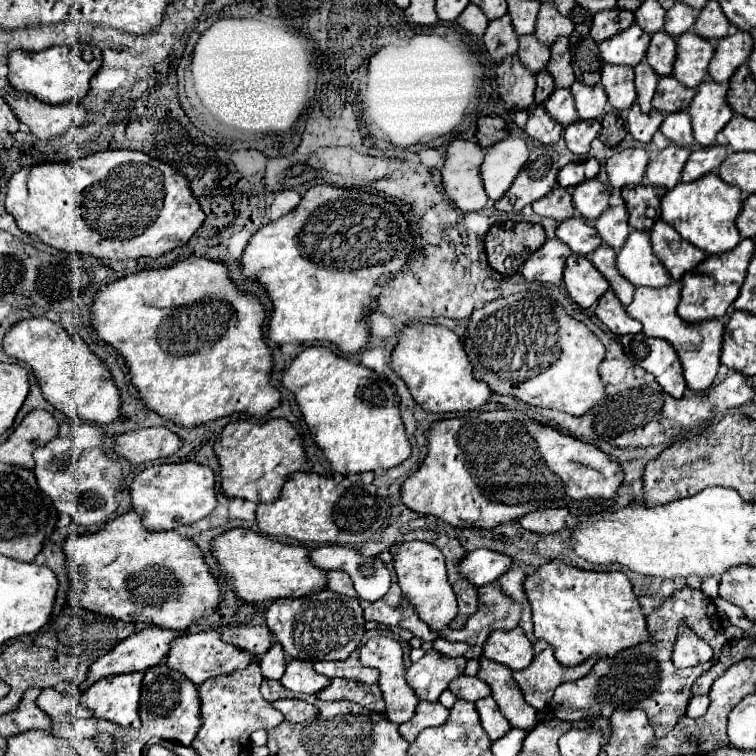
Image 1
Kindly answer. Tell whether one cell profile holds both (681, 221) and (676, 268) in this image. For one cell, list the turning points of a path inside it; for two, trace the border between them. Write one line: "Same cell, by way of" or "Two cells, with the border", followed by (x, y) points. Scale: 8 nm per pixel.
Two cells, with the border (660, 217), (668, 225), (672, 225), (688, 243), (692, 243), (694, 247), (701, 249), (707, 254)

